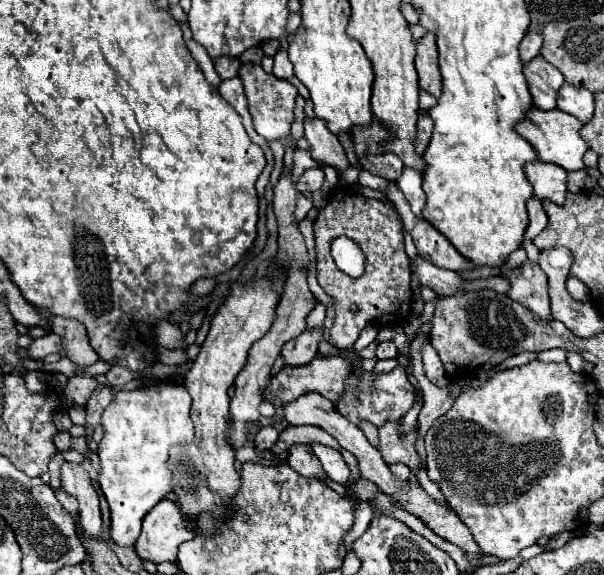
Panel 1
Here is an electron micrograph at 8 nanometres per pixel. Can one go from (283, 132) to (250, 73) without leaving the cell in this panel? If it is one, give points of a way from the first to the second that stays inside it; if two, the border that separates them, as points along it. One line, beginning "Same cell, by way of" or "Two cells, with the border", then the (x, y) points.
Same cell, by way of (279, 128), (266, 114), (256, 105)

